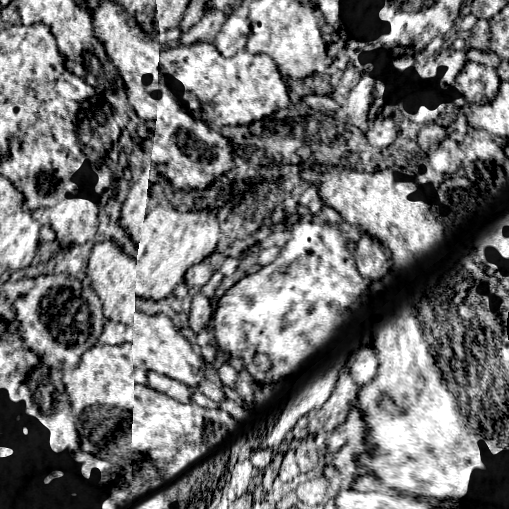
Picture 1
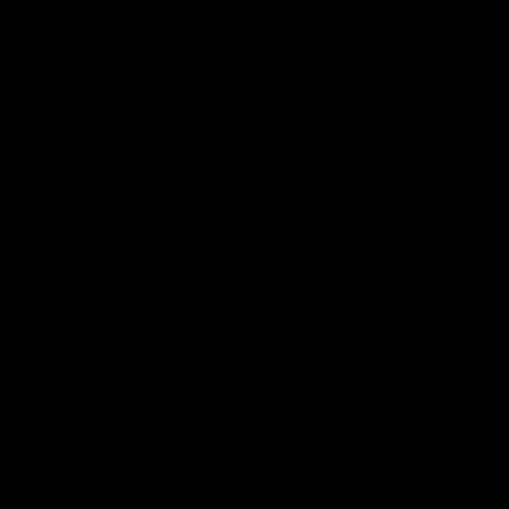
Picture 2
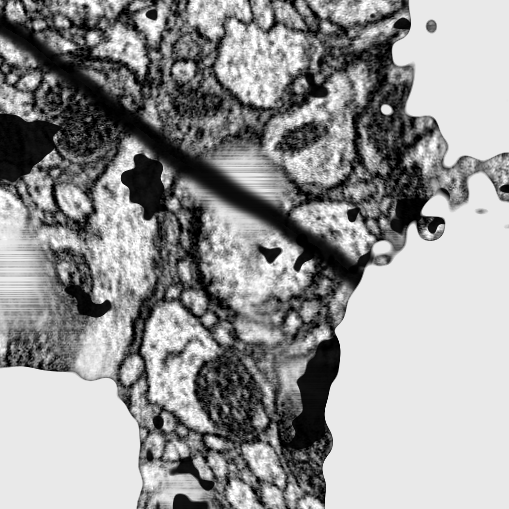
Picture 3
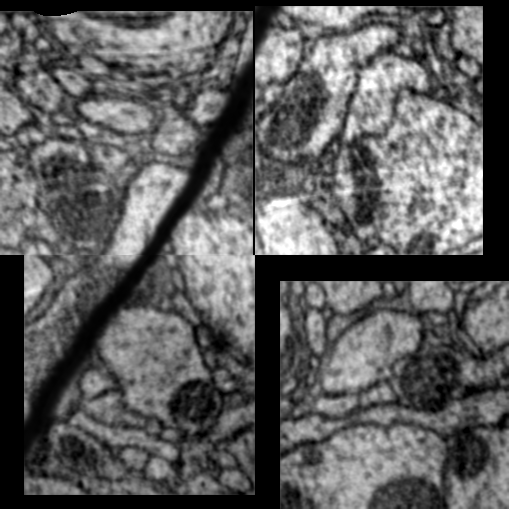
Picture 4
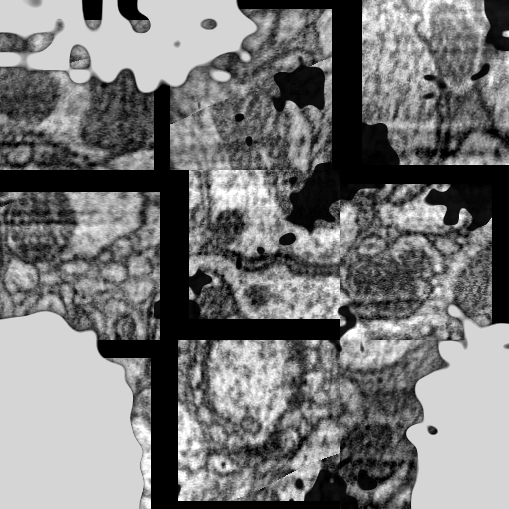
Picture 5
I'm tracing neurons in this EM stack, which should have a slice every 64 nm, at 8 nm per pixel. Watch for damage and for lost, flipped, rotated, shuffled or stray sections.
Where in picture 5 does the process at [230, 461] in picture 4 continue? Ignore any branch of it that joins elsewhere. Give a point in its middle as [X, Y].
[80, 265]

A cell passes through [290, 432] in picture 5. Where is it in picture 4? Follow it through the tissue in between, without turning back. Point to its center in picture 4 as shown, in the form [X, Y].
[225, 382]

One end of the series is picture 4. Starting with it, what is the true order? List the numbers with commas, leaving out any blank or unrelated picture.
4, 1, 3, 5

